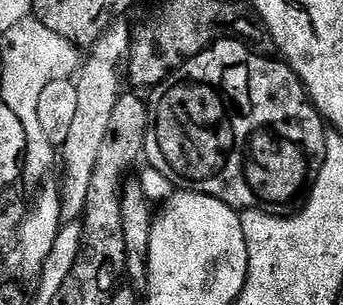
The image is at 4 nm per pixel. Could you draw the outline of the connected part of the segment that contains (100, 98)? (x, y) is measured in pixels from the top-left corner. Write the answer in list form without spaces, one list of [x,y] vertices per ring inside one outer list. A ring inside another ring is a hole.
[[[118,20],[110,25],[101,38],[89,47],[90,59],[81,63],[76,74],[77,107],[74,123],[68,131],[68,140],[60,147],[60,170],[66,175],[60,181],[62,192],[62,217],[66,222],[76,222],[86,211],[88,184],[92,184],[92,168],[96,168],[96,156],[100,156],[100,143],[108,132],[112,108],[124,90],[123,66],[130,57],[131,27]]]

